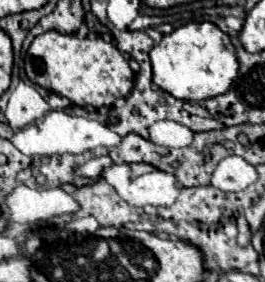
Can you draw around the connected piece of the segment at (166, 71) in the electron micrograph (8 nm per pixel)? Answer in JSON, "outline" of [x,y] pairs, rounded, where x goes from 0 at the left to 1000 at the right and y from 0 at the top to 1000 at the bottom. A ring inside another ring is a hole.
{"outline":[[[717,78],[619,128],[574,177],[574,284],[679,355],[777,355],[845,333],[898,270],[898,213],[868,135],[792,78]]]}

